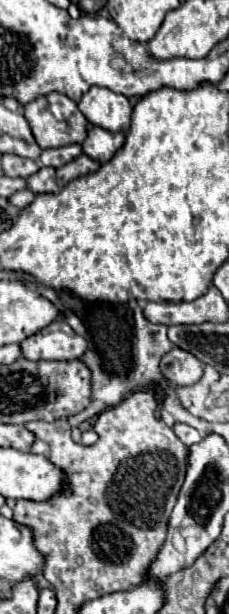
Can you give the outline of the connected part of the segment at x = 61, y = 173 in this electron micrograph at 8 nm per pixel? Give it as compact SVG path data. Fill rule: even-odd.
M82 153L78 159L72 159L70 163L66 163L66 165L62 165L62 167L56 169L58 185L64 187L68 181L72 181L72 179L76 179L80 175L88 175L88 173L98 171L98 167L100 167L100 163L96 159L90 159L88 155Z

